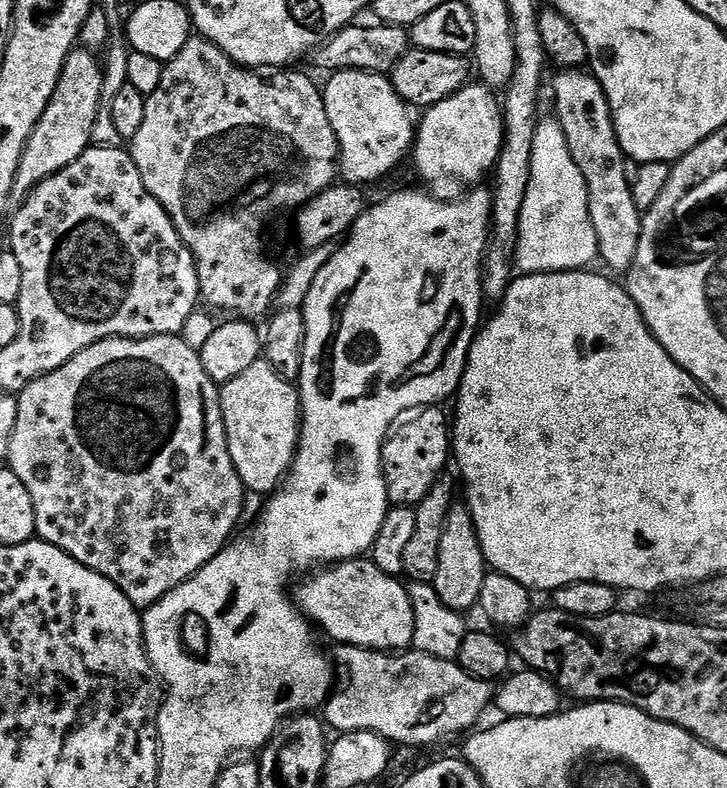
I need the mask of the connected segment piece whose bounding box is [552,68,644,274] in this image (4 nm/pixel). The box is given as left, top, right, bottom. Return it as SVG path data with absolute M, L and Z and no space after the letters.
M566 68L557 71L556 77L552 80L552 96L556 99L556 112L554 112L554 118L562 126L562 134L566 134L566 146L570 146L570 158L574 158L574 166L578 166L578 170L582 170L582 178L586 180L586 194L588 195L588 209L590 210L590 222L594 226L594 234L598 238L598 250L600 255L598 257L599 263L605 264L609 268L607 271L620 272L620 274L626 274L630 270L630 266L634 262L634 254L638 252L638 242L640 241L640 232L644 229L644 222L642 214L638 210L638 206L634 206L634 194L632 193L632 185L625 179L625 167L623 162L626 159L622 146L618 142L618 134L616 133L616 127L614 126L614 118L612 117L612 111L610 110L610 102L606 98L606 94L602 90L602 86L597 82L595 75L591 71L581 70L580 68Z

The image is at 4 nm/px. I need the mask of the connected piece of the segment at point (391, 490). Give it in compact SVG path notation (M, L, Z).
M440 406L419 409L415 414L409 415L384 441L382 470L389 505L420 504L422 498L430 494L434 482L445 475L444 467L448 460L450 464L450 416L444 410Z

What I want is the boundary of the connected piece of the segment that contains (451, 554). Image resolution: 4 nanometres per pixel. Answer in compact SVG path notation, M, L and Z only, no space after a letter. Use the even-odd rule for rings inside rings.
M453 503L450 514L446 514L446 530L442 530L442 547L438 550L438 574L431 585L446 607L464 614L467 608L475 609L479 605L485 575L486 561L478 542L478 530L474 526L472 512L467 503Z

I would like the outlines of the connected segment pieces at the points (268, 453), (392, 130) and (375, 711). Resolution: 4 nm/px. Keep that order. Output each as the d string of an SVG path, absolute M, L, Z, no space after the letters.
M261 358L238 378L220 388L222 418L234 470L249 493L271 494L283 485L300 447L300 390L295 383L278 378L274 366Z
M333 72L327 80L328 85L325 83L322 91L326 114L330 118L330 126L334 126L340 147L339 179L348 186L365 186L390 175L398 164L406 160L414 147L414 120L412 124L413 113L409 105L394 90L391 79L378 72Z
M341 644L335 650L335 671L339 679L341 676L352 688L344 688L341 692L333 691L323 705L322 716L327 727L337 728L335 731L340 734L373 732L393 745L405 744L408 748L420 748L423 744L438 743L451 732L467 733L475 729L479 725L476 723L479 722L480 715L490 708L494 700L493 685L487 680L479 680L466 674L466 670L452 658L444 659L417 650L401 650L389 654L375 652L373 648L359 648L353 644Z

